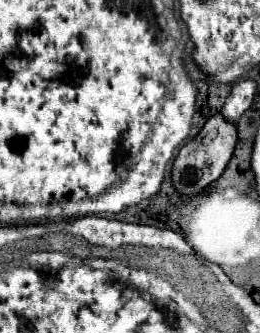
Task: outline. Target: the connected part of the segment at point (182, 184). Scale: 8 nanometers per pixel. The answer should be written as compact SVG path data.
M215 113L207 119L205 127L199 131L195 139L191 139L187 145L181 147L175 163L173 163L173 185L183 195L195 195L201 193L211 181L219 179L223 169L227 167L233 149L237 143L237 127L233 123L227 123L223 113Z

